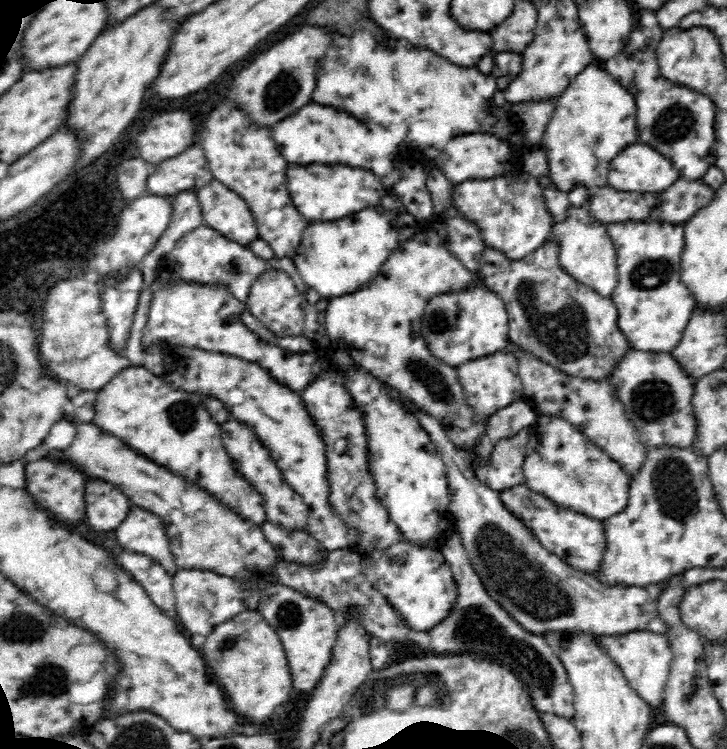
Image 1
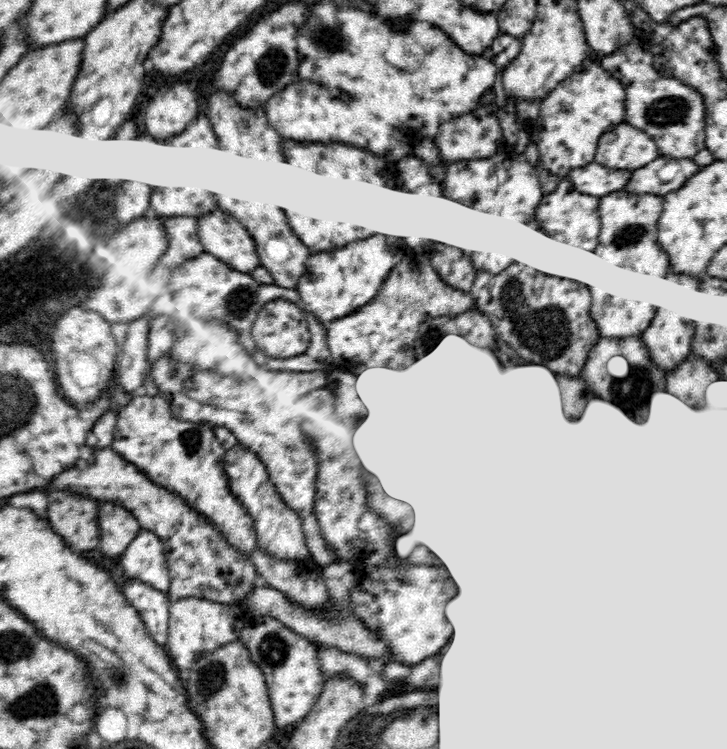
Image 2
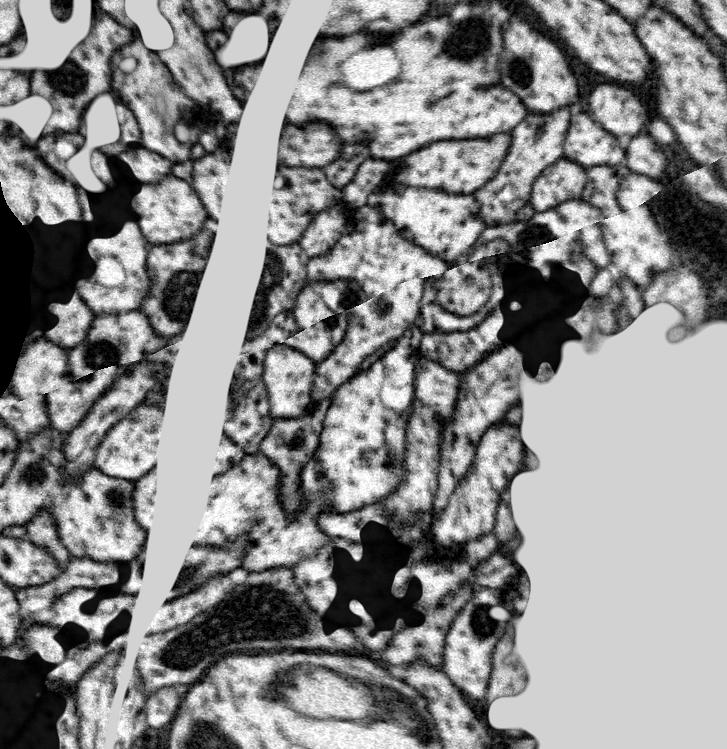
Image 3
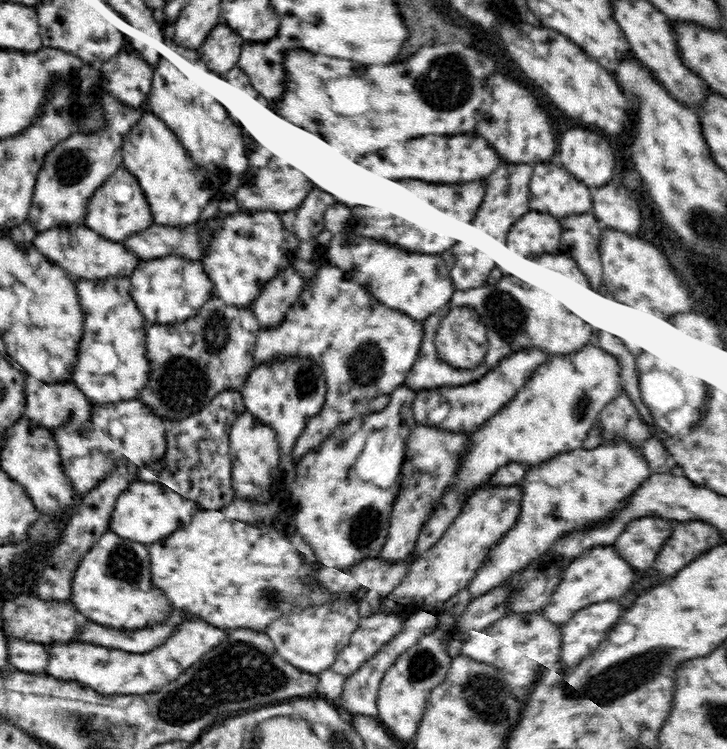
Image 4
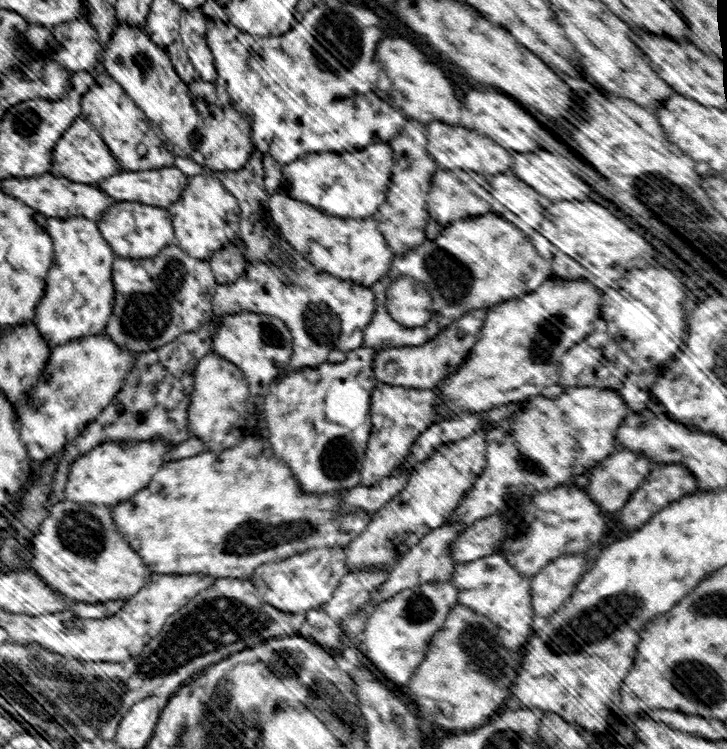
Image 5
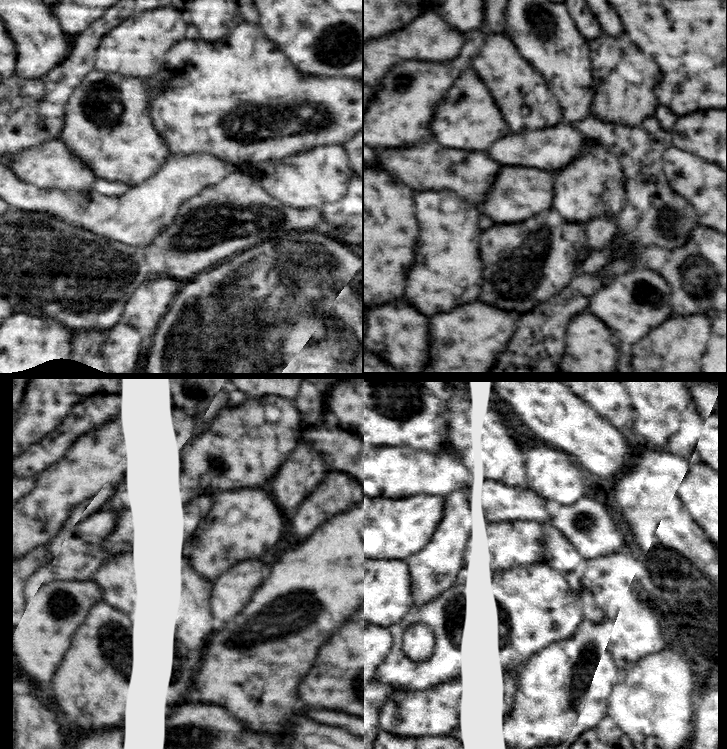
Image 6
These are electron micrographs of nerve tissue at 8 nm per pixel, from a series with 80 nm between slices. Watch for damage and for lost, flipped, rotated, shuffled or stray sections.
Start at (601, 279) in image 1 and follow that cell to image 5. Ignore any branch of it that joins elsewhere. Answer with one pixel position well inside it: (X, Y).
(132, 229)

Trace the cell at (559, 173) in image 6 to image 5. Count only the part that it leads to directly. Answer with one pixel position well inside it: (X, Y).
(208, 212)

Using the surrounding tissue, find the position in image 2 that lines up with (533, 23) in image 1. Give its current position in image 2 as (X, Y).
(533, 9)

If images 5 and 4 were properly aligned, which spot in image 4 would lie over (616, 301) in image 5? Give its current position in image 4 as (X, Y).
(646, 375)

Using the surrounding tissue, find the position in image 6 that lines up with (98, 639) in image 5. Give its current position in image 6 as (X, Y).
(106, 215)

